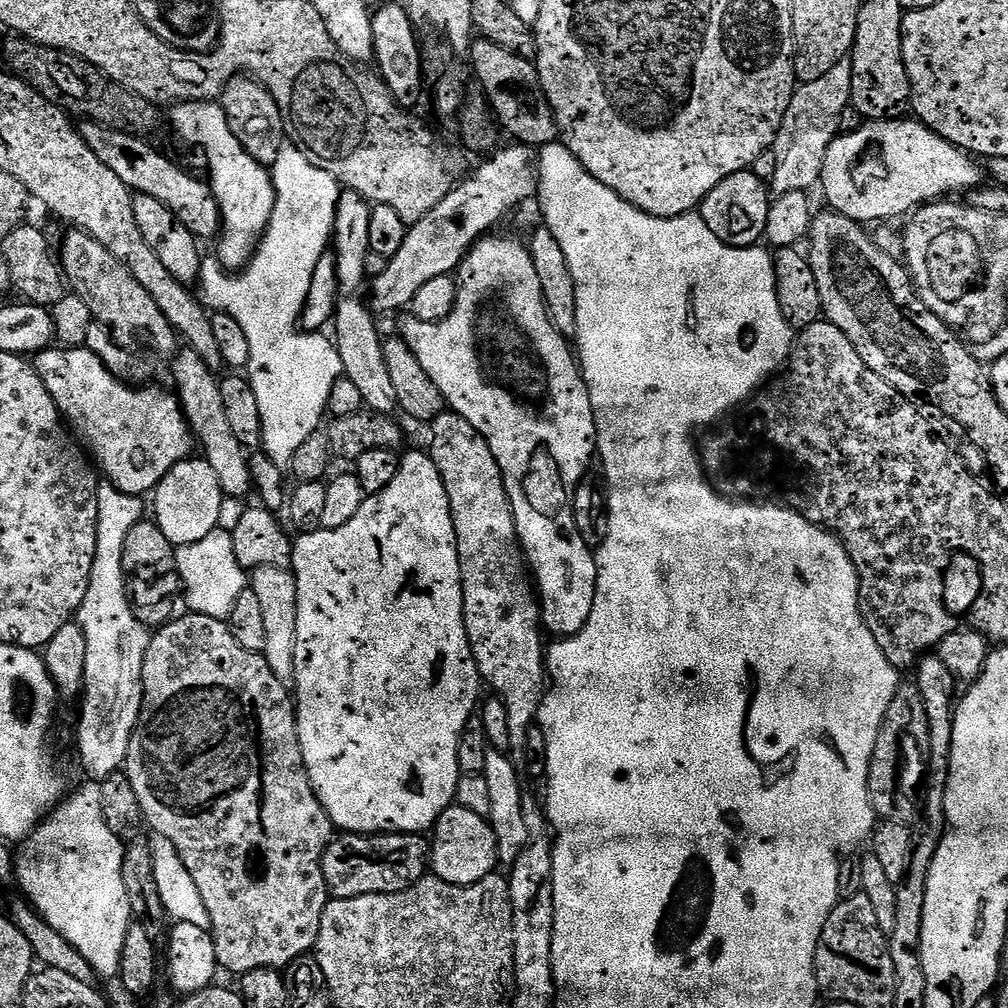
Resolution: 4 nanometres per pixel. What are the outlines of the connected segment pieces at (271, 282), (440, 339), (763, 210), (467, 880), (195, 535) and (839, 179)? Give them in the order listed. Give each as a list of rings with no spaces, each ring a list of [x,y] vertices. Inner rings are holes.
[[[286,142],[282,146],[282,150],[278,150],[278,158],[270,166],[272,173],[272,185],[276,191],[274,198],[274,210],[270,214],[270,222],[265,230],[263,237],[257,247],[255,256],[248,261],[246,267],[239,274],[229,274],[219,259],[205,259],[200,265],[200,273],[198,275],[199,295],[202,297],[203,303],[207,305],[212,312],[225,312],[230,314],[230,318],[234,318],[234,322],[238,322],[238,326],[242,326],[242,334],[246,334],[246,343],[250,346],[250,362],[246,369],[246,375],[249,382],[254,386],[254,395],[258,397],[258,410],[262,413],[262,445],[263,455],[270,457],[282,470],[287,469],[292,463],[294,450],[298,450],[298,446],[302,446],[302,442],[306,442],[306,438],[317,435],[320,419],[326,416],[328,412],[328,399],[330,398],[330,389],[334,386],[334,382],[338,382],[344,376],[344,367],[342,366],[342,358],[338,354],[335,343],[331,339],[324,337],[323,331],[306,332],[300,325],[300,316],[304,312],[304,303],[310,294],[310,282],[314,278],[314,266],[318,266],[318,262],[329,249],[330,241],[334,236],[336,226],[336,206],[340,201],[340,193],[342,185],[336,181],[332,175],[326,170],[318,170],[318,166],[314,166],[314,162],[310,162],[310,158],[306,158],[306,154],[302,154],[302,150],[298,150],[291,142]]]
[[[488,234],[477,240],[464,256],[460,267],[456,269],[454,273],[456,304],[450,310],[448,317],[431,324],[430,322],[422,322],[411,314],[401,315],[398,335],[401,340],[408,343],[414,358],[418,358],[418,366],[422,366],[422,370],[426,370],[426,374],[430,374],[430,382],[434,382],[434,386],[438,386],[438,390],[444,395],[445,405],[462,418],[466,418],[466,422],[470,422],[470,426],[474,426],[474,430],[478,430],[478,434],[482,434],[486,438],[486,442],[490,446],[490,454],[494,454],[494,458],[498,462],[498,470],[502,470],[502,478],[506,486],[506,494],[510,498],[520,547],[524,550],[524,559],[534,577],[534,587],[538,593],[543,627],[547,631],[549,628],[554,634],[553,637],[567,638],[578,634],[578,630],[582,630],[582,626],[586,626],[586,622],[590,618],[590,610],[594,610],[594,594],[598,578],[596,558],[593,549],[582,538],[582,534],[578,534],[578,526],[574,522],[571,506],[572,496],[576,493],[576,488],[580,481],[585,479],[587,472],[584,471],[587,470],[588,463],[594,460],[597,455],[596,413],[592,411],[588,387],[569,341],[558,330],[554,330],[554,326],[550,322],[546,302],[542,298],[542,286],[539,285],[538,273],[534,270],[532,255],[528,253],[527,247],[523,243],[520,245],[518,241],[511,240],[508,236],[496,235]]]
[[[751,170],[730,174],[700,203],[698,215],[723,244],[732,248],[751,248],[761,243],[766,230],[766,214],[770,203],[770,188]]]
[[[459,806],[447,808],[430,832],[430,872],[440,880],[458,886],[470,886],[493,875],[500,864],[498,842],[485,817]]]
[[[191,456],[182,463],[176,463],[163,476],[162,482],[153,491],[152,498],[154,522],[175,548],[198,542],[219,527],[219,511],[226,499],[215,471],[208,462],[198,456]]]
[[[901,118],[899,120],[870,120],[861,123],[861,128],[857,132],[845,131],[843,134],[837,134],[830,146],[826,150],[826,160],[822,162],[822,174],[820,175],[820,183],[818,185],[819,191],[824,191],[824,196],[828,199],[827,207],[831,211],[836,212],[840,216],[845,216],[851,220],[856,221],[861,226],[869,226],[875,220],[884,220],[880,222],[892,222],[895,216],[907,217],[913,210],[921,207],[921,205],[930,204],[939,201],[941,198],[948,198],[951,192],[965,192],[965,194],[971,193],[973,190],[981,187],[982,181],[980,181],[980,172],[982,176],[982,168],[980,168],[975,159],[969,153],[956,148],[950,142],[946,142],[946,138],[942,138],[938,134],[934,134],[934,130],[930,130],[925,124],[920,123],[915,118]]]

